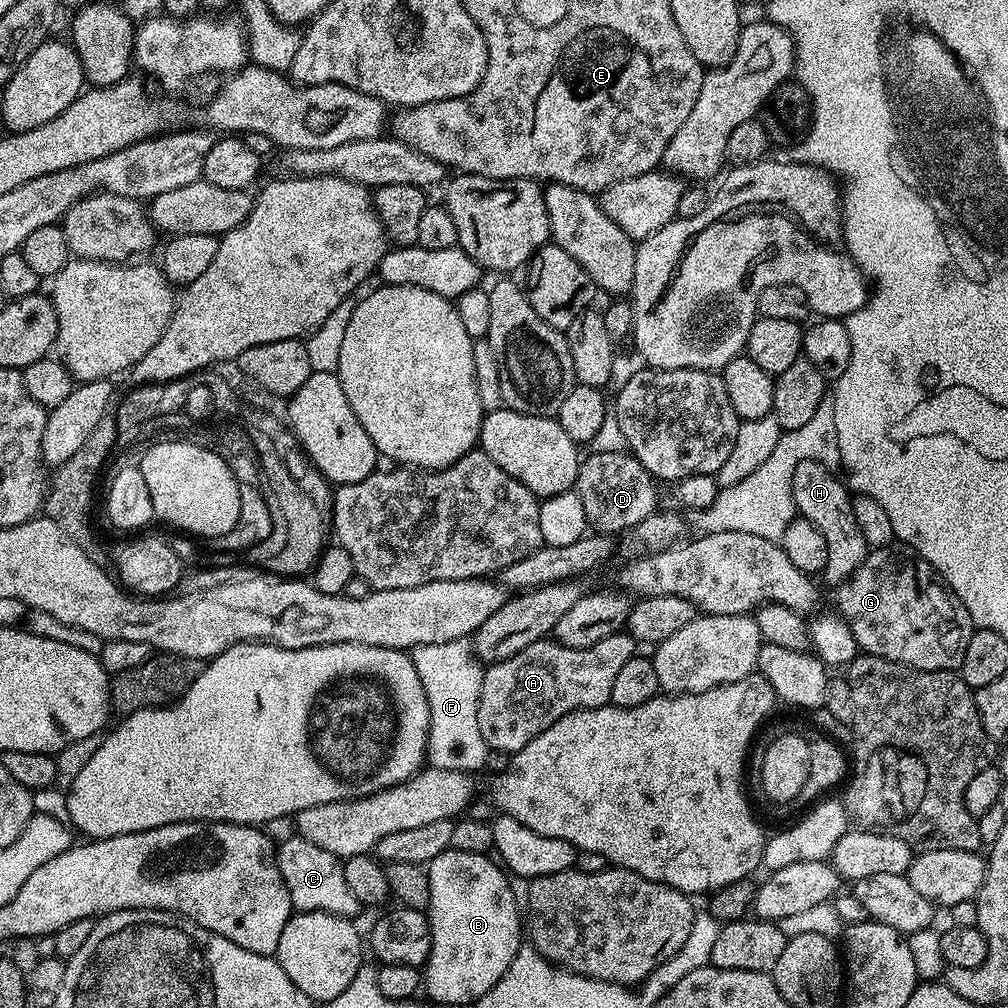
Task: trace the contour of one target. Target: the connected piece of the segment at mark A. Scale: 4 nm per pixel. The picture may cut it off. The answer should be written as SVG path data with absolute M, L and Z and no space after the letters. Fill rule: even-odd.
M620 630L602 634L602 638L590 642L590 646L582 646L581 648L559 648L557 644L549 644L547 642L537 642L535 644L522 646L522 650L518 650L518 654L514 654L514 658L506 658L506 662L498 662L492 668L487 669L480 677L478 730L482 730L482 738L493 748L511 750L518 746L522 746L522 742L526 742L534 734L538 734L538 730L542 730L542 726L546 726L546 722L550 722L555 716L562 714L562 710L576 707L579 704L605 703L610 697L610 682L614 682L614 670L618 670L618 662L622 662L622 658L626 658L626 654L632 651L633 647L633 641L629 640L628 637L624 635L623 631Z

